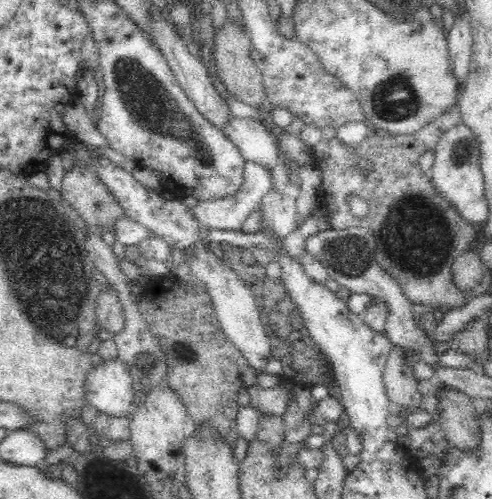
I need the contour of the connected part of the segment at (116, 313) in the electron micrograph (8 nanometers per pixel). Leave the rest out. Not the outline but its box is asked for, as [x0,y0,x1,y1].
[96,287,124,337]

